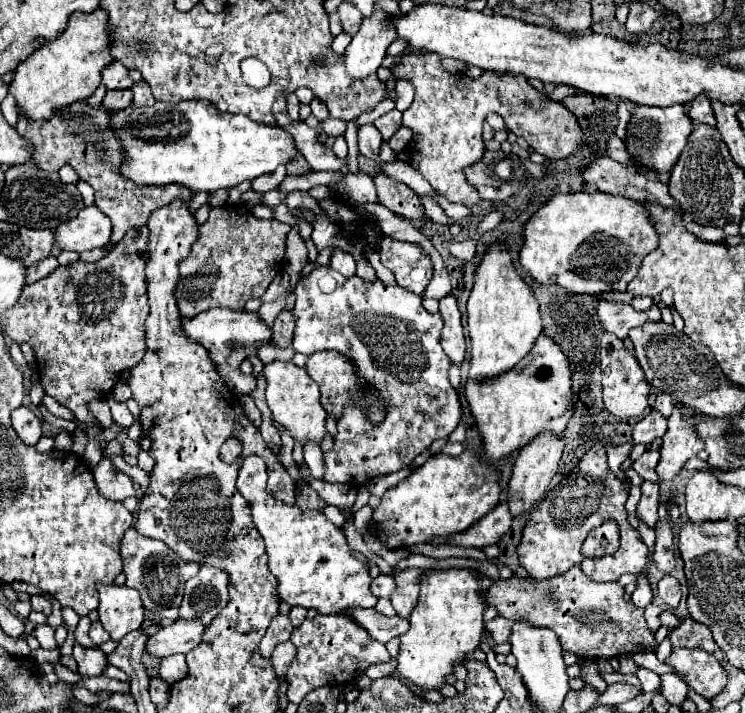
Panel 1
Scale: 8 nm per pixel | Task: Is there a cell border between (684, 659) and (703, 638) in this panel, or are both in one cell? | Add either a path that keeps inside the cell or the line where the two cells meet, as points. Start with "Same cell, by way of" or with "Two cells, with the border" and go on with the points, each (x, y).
Two cells, with the border (673, 647), (704, 649), (712, 654), (712, 656), (715, 656), (718, 662), (728, 671)

